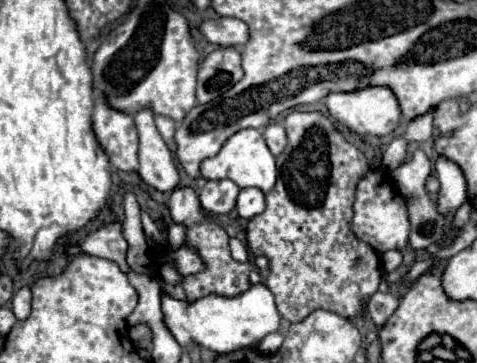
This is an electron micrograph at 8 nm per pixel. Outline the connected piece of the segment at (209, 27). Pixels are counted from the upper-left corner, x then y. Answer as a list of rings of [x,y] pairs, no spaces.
[[[218,18],[200,24],[204,38],[218,46],[244,46],[248,42],[250,30],[238,18]]]

